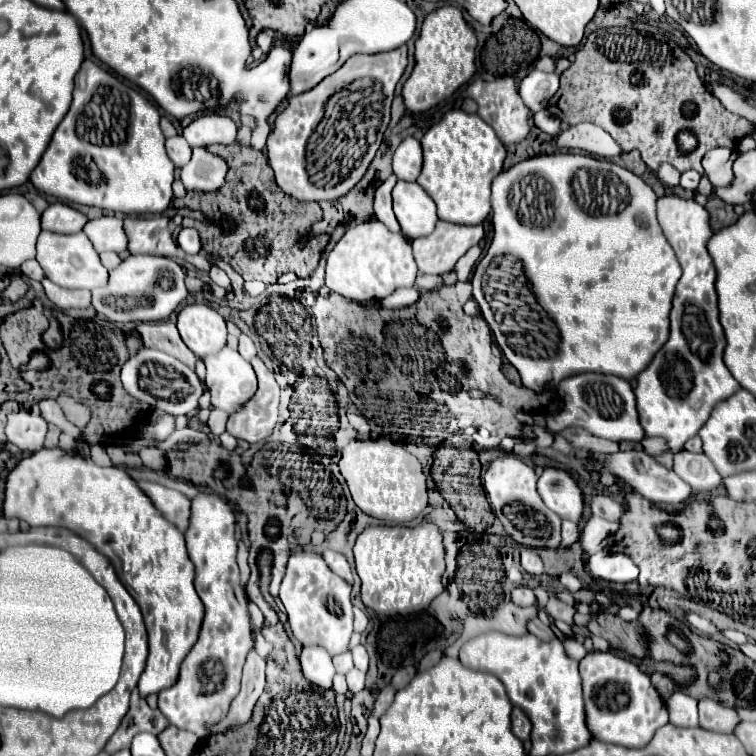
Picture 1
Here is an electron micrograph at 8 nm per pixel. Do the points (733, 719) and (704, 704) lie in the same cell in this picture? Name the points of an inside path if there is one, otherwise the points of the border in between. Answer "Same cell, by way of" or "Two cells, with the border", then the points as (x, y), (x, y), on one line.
Same cell, by way of (718, 715)

